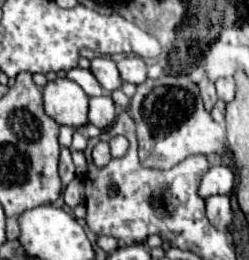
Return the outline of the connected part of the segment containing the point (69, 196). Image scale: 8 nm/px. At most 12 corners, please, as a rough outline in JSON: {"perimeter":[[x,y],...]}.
{"perimeter":[[81,179],[65,187],[63,201],[71,209],[85,201]]}

